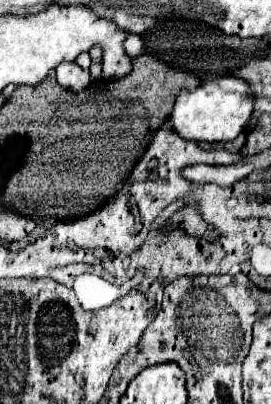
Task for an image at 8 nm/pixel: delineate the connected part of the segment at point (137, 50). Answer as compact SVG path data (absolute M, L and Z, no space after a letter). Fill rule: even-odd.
M129 35L125 41L125 49L131 57L137 57L143 53L143 39L139 35Z

